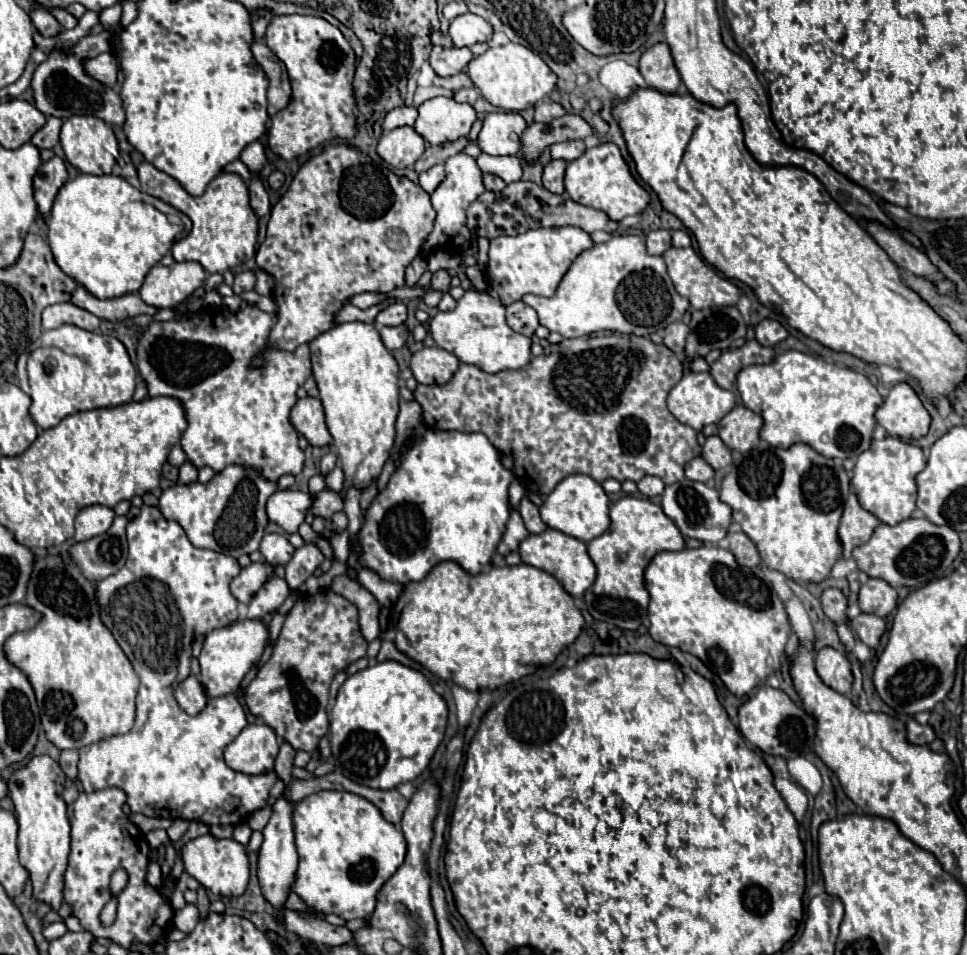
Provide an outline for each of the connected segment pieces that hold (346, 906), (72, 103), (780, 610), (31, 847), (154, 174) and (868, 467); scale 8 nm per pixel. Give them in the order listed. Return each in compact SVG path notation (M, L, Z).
M323 790L297 802L295 814L295 844L299 852L299 868L293 892L311 908L323 914L337 914L345 920L369 918L377 906L377 892L397 872L405 858L405 838L391 822L383 818L379 808L353 792Z
M103 30L97 36L87 34L85 40L79 40L79 44L73 46L71 50L51 52L49 58L43 64L39 64L33 74L31 88L35 92L37 108L47 116L57 116L63 120L73 114L91 114L91 116L105 120L107 124L123 124L125 112L123 112L123 104L121 104L119 94L113 88L107 88L101 82L89 78L81 66L83 58L93 58L93 56L107 52L107 50L111 50L111 32Z
M705 544L701 548L683 548L679 552L659 552L645 570L645 584L651 594L649 634L653 640L697 656L711 672L719 674L731 694L745 696L779 670L785 644L791 636L791 624L781 598L765 580L759 566L753 570L743 568L735 562L735 556L729 550Z
M33 756L25 766L13 770L7 778L7 788L19 822L19 860L29 870L35 896L57 910L63 902L63 870L67 868L71 840L67 804L63 802L65 774L51 756Z
M141 162L137 172L139 172L139 182L141 182L143 192L181 210L193 222L193 232L189 232L189 236L185 236L183 240L177 240L173 244L173 258L177 262L195 260L207 272L221 274L255 256L259 220L257 220L253 208L249 206L247 184L243 182L243 178L239 174L221 172L217 178L213 178L209 182L207 190L201 196L191 196L185 192L185 188L175 178L157 170L149 162Z
M895 436L883 440L873 440L871 448L865 450L853 468L853 492L859 496L859 502L865 510L875 514L885 524L899 524L909 518L915 510L917 484L915 476L925 468L925 454L919 446L913 446Z

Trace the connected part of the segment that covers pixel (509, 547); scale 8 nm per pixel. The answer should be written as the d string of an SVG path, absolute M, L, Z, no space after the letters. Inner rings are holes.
M511 510L511 518L509 518L507 530L505 530L505 534L503 534L501 542L499 542L497 552L503 554L503 556L507 556L509 552L517 550L519 544L521 544L527 536L529 536L529 532L527 532L527 528L525 528L525 524L523 524L521 514L519 514L517 510Z

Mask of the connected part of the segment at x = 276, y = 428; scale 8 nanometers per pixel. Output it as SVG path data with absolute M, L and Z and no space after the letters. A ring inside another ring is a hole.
M245 306L237 312L221 308L213 314L203 314L201 310L185 320L153 322L143 332L133 362L147 382L149 396L173 396L183 402L189 426L181 438L181 446L197 468L211 466L215 472L221 472L227 464L253 466L261 470L267 480L301 472L303 452L297 446L297 430L289 422L289 412L297 402L297 388L311 374L311 352L307 344L299 346L295 352L267 348L275 320L275 314L267 314L257 306ZM255 356L261 356L263 364L253 368L251 362Z

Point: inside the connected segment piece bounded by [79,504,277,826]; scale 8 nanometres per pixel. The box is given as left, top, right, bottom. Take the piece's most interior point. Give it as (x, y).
(171, 762)

